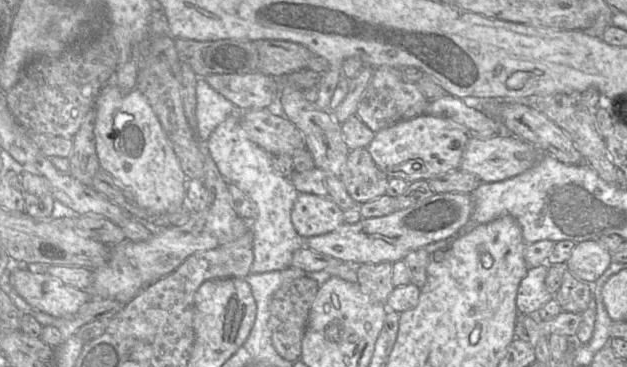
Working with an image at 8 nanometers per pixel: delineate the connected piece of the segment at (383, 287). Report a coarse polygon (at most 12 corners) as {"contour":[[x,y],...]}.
{"contour":[[392,264],[356,266],[358,283],[385,304],[394,289]]}

